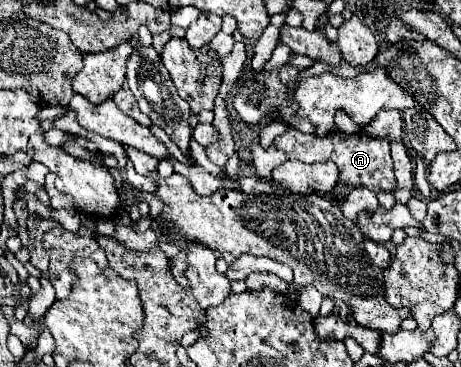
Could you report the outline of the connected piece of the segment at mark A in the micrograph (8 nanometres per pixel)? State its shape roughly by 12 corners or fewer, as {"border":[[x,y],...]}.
{"border":[[303,134],[273,144],[291,160],[331,160],[335,196],[355,186],[395,190],[387,140],[367,134]]}

